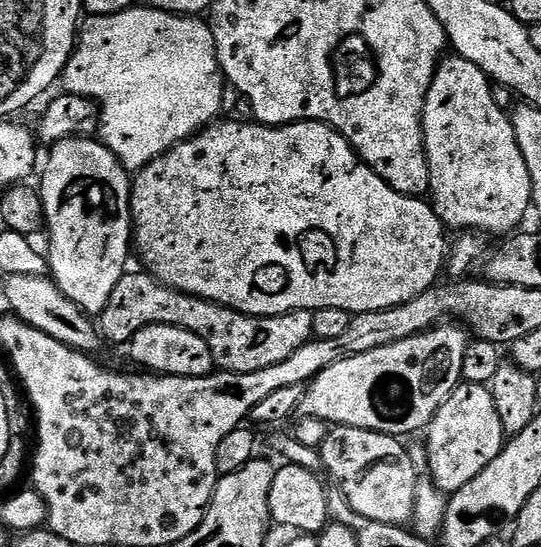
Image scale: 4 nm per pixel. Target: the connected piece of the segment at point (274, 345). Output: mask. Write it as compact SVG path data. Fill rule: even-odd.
M128 272L117 280L117 288L109 296L109 304L97 316L97 329L104 339L119 346L130 343L141 328L153 324L165 324L185 328L193 336L201 336L213 352L213 360L220 371L229 374L249 374L261 372L263 368L273 368L283 360L289 360L297 348L315 338L313 332L313 313L310 310L294 310L288 314L278 314L268 318L255 318L251 314L242 314L210 302L204 298L194 298L191 294L182 294L157 281L146 272Z

